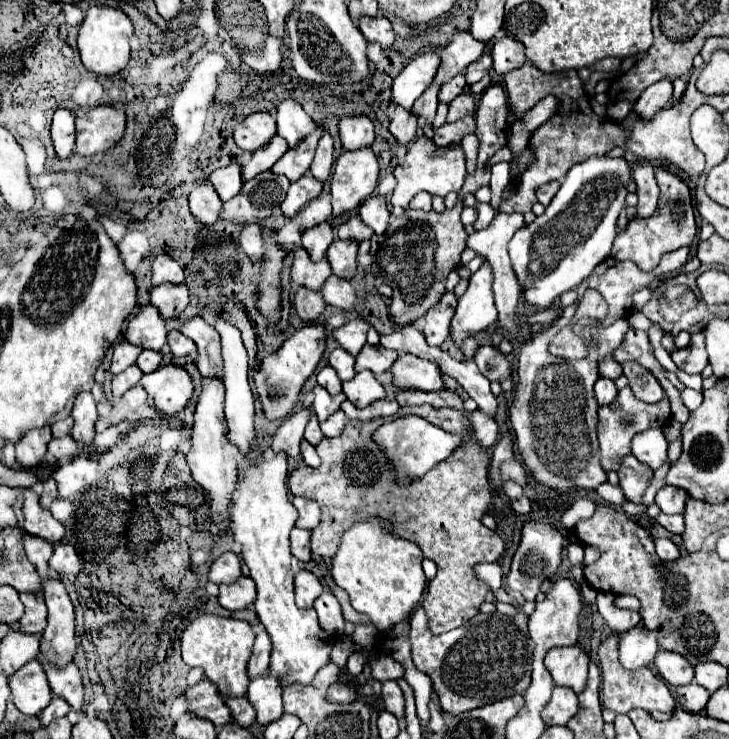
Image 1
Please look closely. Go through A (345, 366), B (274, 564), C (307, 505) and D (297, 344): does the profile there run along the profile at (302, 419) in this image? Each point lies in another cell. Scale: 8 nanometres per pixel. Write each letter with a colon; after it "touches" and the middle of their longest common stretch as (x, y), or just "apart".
A: apart
B: touches (282, 454)
C: apart
D: touches (290, 413)

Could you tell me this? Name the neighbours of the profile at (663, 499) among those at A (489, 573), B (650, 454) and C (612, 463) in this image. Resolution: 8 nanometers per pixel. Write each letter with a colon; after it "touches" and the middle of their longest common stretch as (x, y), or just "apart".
A: apart
B: apart
C: apart

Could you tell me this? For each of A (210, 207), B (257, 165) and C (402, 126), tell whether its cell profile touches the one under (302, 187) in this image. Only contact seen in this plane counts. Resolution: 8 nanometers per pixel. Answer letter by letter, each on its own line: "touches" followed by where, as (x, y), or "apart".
A: apart
B: apart
C: apart

